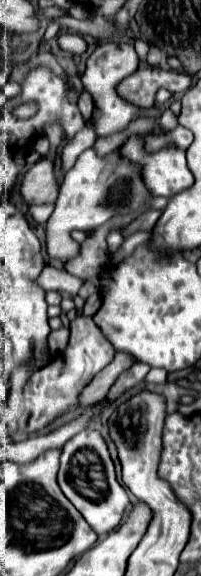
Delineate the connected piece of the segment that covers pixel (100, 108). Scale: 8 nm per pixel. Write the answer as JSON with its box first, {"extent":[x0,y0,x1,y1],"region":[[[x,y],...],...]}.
{"extent":[83,40,139,136],"region":[[[111,40],[111,42],[105,42],[101,44],[87,60],[87,70],[83,74],[83,86],[91,92],[93,96],[93,102],[95,102],[95,110],[93,110],[93,116],[91,116],[91,124],[95,128],[95,134],[97,136],[107,136],[107,134],[113,134],[113,132],[119,132],[119,130],[125,130],[127,124],[133,120],[133,116],[137,114],[137,108],[133,108],[133,104],[121,100],[117,96],[117,84],[125,78],[125,76],[131,76],[135,70],[139,68],[139,56],[133,48],[131,42],[117,42],[117,40]]]}

